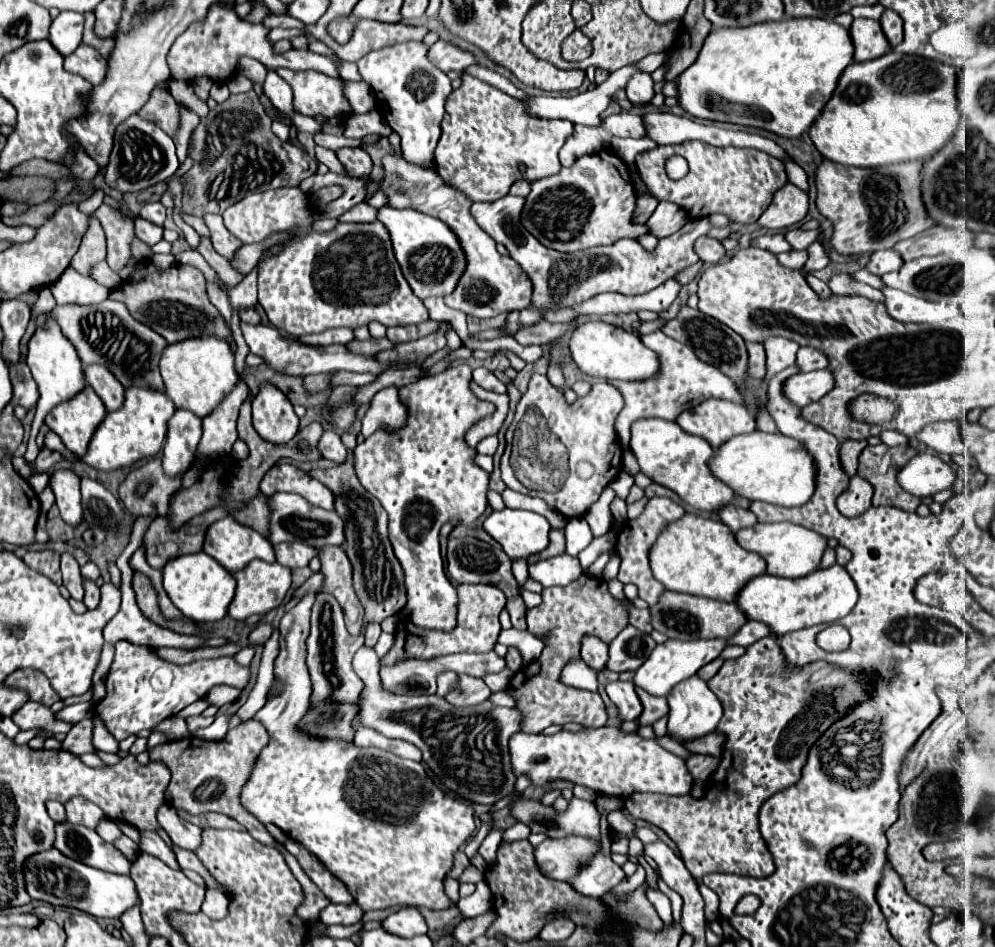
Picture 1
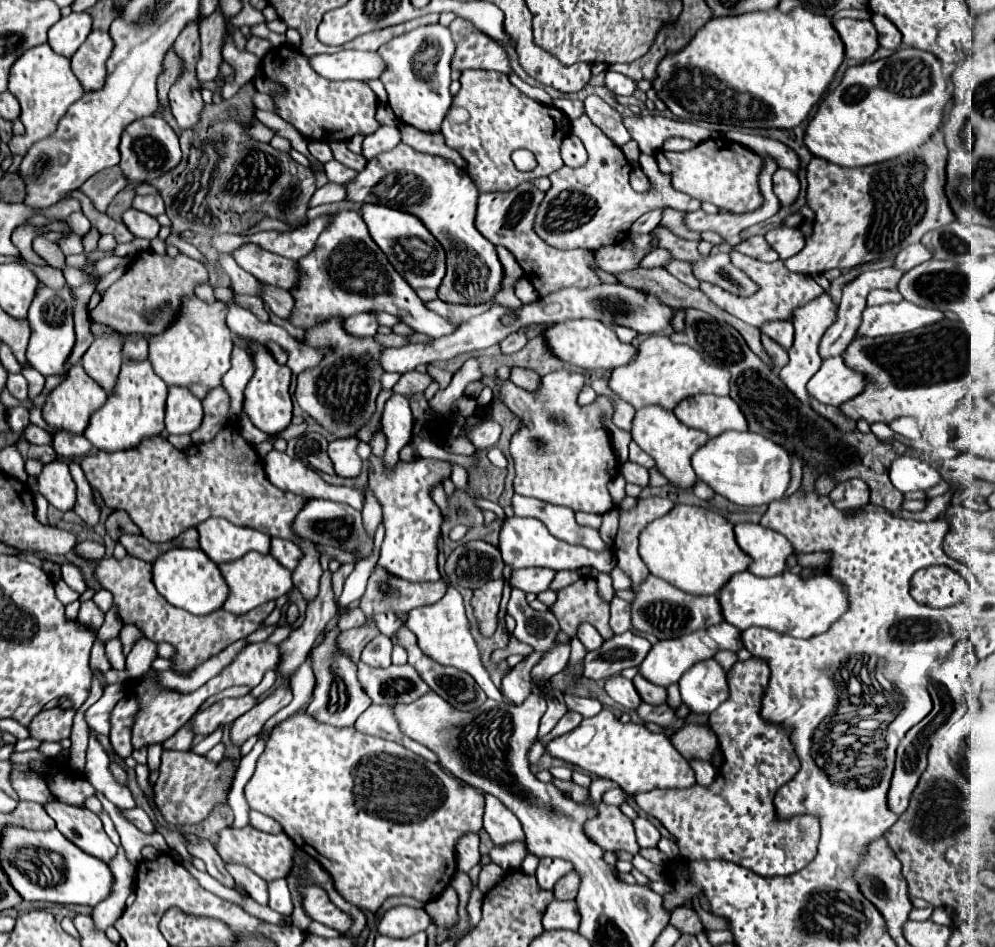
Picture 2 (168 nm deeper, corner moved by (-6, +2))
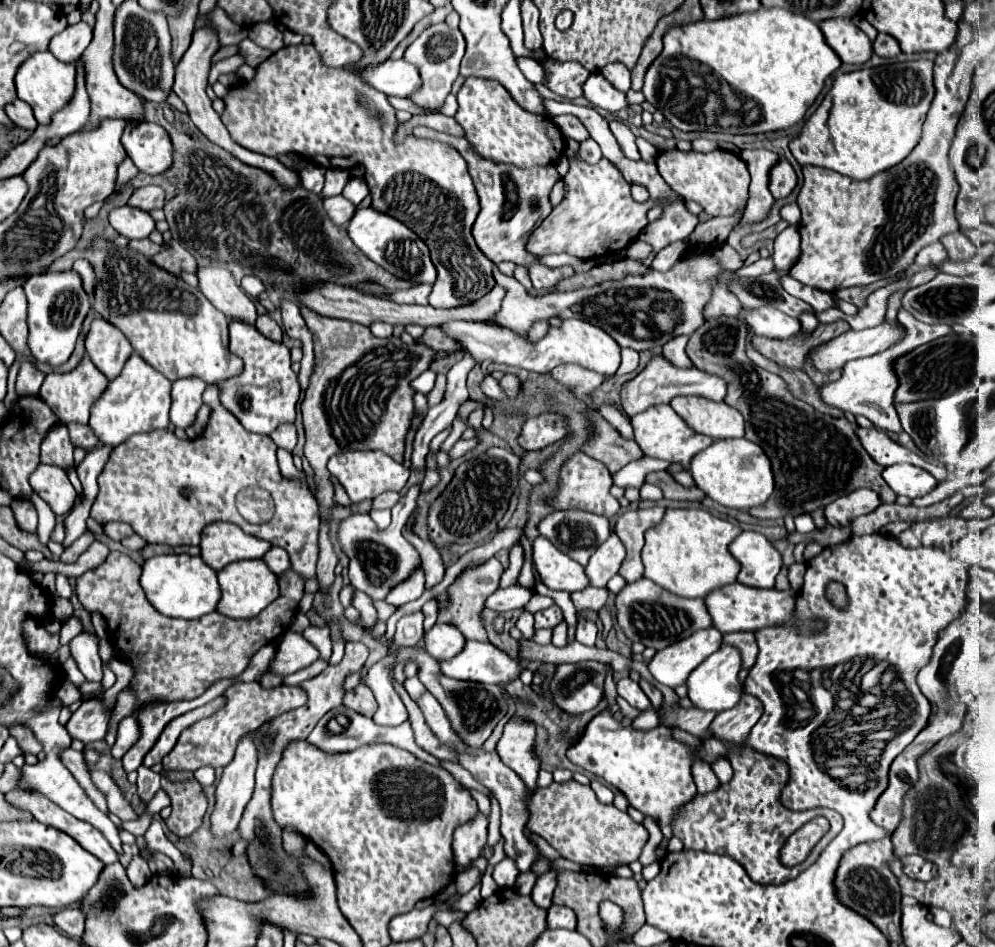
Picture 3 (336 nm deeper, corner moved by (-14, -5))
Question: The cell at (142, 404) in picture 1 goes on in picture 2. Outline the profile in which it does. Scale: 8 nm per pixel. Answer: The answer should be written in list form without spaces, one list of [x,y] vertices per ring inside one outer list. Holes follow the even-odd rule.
[[[124,361],[118,385],[106,405],[90,417],[90,425],[84,431],[84,437],[100,451],[116,453],[138,447],[144,439],[152,439],[164,431],[164,413],[166,413],[168,385],[154,373],[152,365],[144,361],[142,365],[130,365]]]

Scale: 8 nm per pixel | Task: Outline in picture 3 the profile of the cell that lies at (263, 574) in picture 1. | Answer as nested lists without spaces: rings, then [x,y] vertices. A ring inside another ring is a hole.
[[[242,560],[228,564],[218,572],[218,584],[222,594],[216,610],[228,618],[252,618],[272,604],[274,598],[278,598],[278,576],[274,576],[262,560]]]

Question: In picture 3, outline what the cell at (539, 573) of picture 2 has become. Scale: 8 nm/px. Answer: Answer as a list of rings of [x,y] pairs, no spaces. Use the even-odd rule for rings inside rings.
[[[522,586],[498,588],[492,596],[488,596],[488,600],[484,602],[484,608],[502,614],[502,612],[510,612],[516,608],[524,608],[532,596],[534,596],[534,592],[530,592]]]

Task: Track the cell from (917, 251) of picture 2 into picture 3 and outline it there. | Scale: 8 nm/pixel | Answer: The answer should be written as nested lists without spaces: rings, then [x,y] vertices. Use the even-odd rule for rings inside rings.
[[[940,242],[928,244],[916,256],[916,264],[920,264],[920,266],[932,266],[932,264],[940,266],[944,260],[946,260],[946,250],[944,250],[944,246]]]

